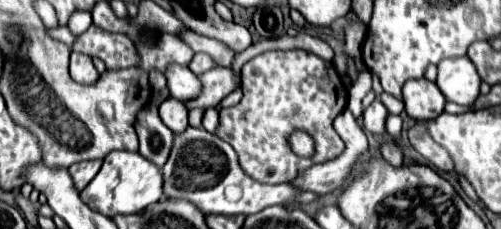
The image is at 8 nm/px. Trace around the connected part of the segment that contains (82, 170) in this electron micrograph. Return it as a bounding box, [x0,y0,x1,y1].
[68,159,102,191]

